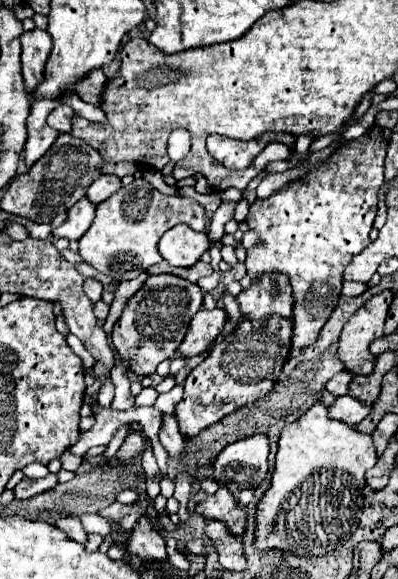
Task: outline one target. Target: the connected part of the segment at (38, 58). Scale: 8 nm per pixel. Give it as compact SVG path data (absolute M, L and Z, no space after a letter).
M31 30L23 32L21 36L21 72L25 92L33 96L37 86L43 82L43 70L47 62L47 54L51 52L51 36L45 30Z

